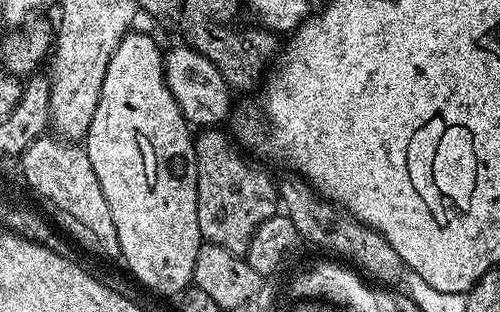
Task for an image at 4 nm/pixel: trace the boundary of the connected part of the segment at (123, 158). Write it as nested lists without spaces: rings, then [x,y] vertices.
[[[130,32],[122,38],[111,56],[111,64],[107,64],[107,76],[103,76],[103,88],[99,96],[99,104],[95,108],[95,116],[91,120],[91,128],[83,139],[83,148],[91,160],[91,168],[95,168],[95,176],[99,176],[99,184],[103,188],[103,196],[107,200],[107,208],[111,208],[111,220],[115,220],[115,232],[119,236],[119,248],[123,262],[129,265],[129,270],[149,290],[157,294],[172,296],[193,281],[193,268],[199,256],[199,248],[203,244],[199,232],[199,216],[197,215],[197,157],[193,147],[195,138],[191,133],[190,123],[181,115],[175,96],[165,83],[165,68],[163,65],[163,50],[157,47],[157,42],[149,34]]]

